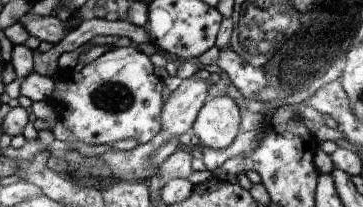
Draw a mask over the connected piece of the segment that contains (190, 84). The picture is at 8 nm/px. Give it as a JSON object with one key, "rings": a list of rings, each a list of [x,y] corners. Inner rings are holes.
{"rings":[[[207,67],[194,77],[183,80],[175,92],[169,94],[161,111],[161,130],[169,137],[180,137],[196,123],[197,114],[201,114],[206,105],[208,80],[215,79],[213,70]]]}

